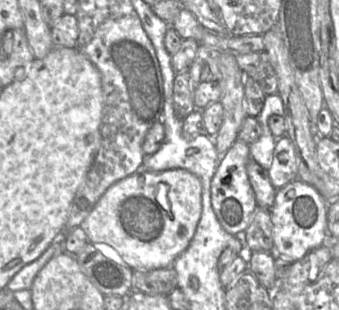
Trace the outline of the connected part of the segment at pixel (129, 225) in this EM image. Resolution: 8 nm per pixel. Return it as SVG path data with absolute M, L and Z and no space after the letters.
M143 166L110 186L80 226L90 243L112 246L132 270L170 267L188 247L202 212L200 179L183 168L161 172Z

